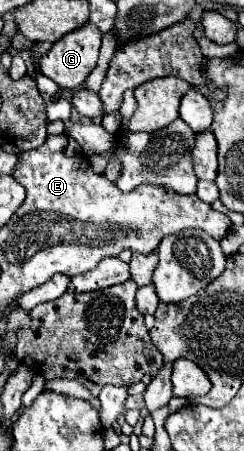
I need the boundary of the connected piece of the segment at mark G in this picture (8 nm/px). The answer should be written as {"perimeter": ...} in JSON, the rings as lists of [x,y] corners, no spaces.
{"perimeter":[[[86,23],[84,27],[80,27],[80,29],[76,29],[76,31],[68,33],[68,35],[64,35],[42,57],[42,61],[40,61],[42,75],[48,77],[48,79],[52,79],[62,91],[78,91],[78,89],[82,89],[86,77],[92,73],[92,69],[98,63],[100,41],[102,41],[102,33],[98,31],[98,27],[94,23]]]}

